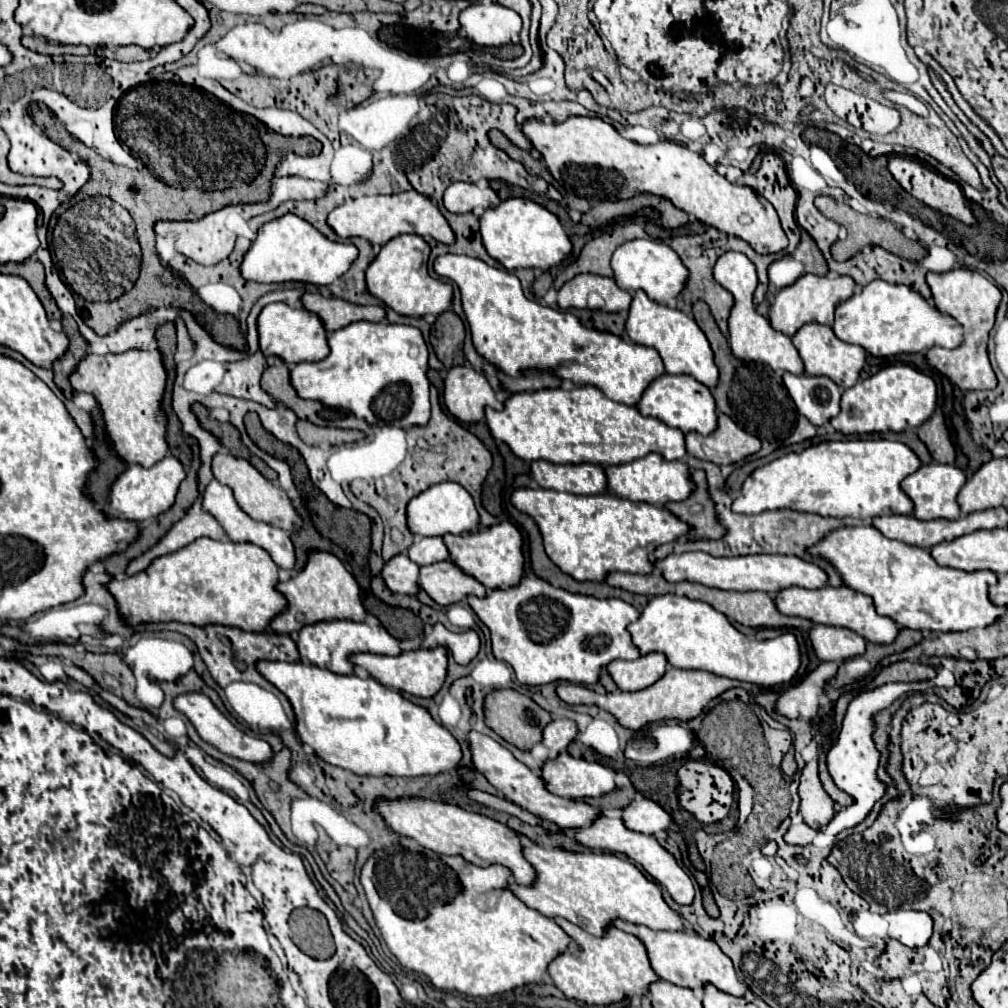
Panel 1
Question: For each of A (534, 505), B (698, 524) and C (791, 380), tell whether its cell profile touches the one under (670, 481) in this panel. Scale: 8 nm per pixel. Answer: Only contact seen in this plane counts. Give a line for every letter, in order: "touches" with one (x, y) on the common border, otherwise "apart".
A: touches (635, 500)
B: touches (688, 495)
C: apart

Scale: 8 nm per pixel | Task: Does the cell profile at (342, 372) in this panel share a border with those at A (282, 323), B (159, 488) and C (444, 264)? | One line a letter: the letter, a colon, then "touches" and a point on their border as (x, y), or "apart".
A: touches (321, 358)
B: apart
C: apart

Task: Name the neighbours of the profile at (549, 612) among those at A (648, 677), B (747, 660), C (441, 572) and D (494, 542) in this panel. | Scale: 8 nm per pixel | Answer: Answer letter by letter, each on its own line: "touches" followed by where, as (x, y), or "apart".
A: touches (624, 659)
B: touches (631, 636)
C: touches (476, 596)
D: touches (508, 587)

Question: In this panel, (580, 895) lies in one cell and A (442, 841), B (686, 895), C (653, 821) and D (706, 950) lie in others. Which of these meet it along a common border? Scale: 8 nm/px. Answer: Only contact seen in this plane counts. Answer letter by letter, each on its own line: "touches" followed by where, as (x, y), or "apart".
A: touches (531, 865)
B: touches (601, 851)
C: apart
D: touches (647, 926)

